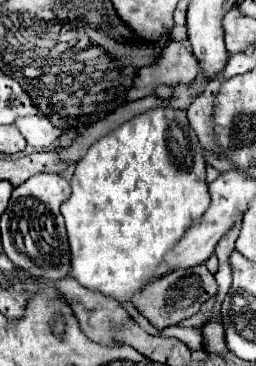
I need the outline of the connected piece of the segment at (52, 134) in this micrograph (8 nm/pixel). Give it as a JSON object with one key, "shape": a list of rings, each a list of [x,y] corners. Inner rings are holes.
{"shape":[[[46,116],[18,118],[16,126],[22,132],[22,136],[26,138],[26,142],[30,146],[34,146],[34,148],[48,148],[62,134],[62,130],[60,128],[54,128],[54,124],[50,124]]]}

